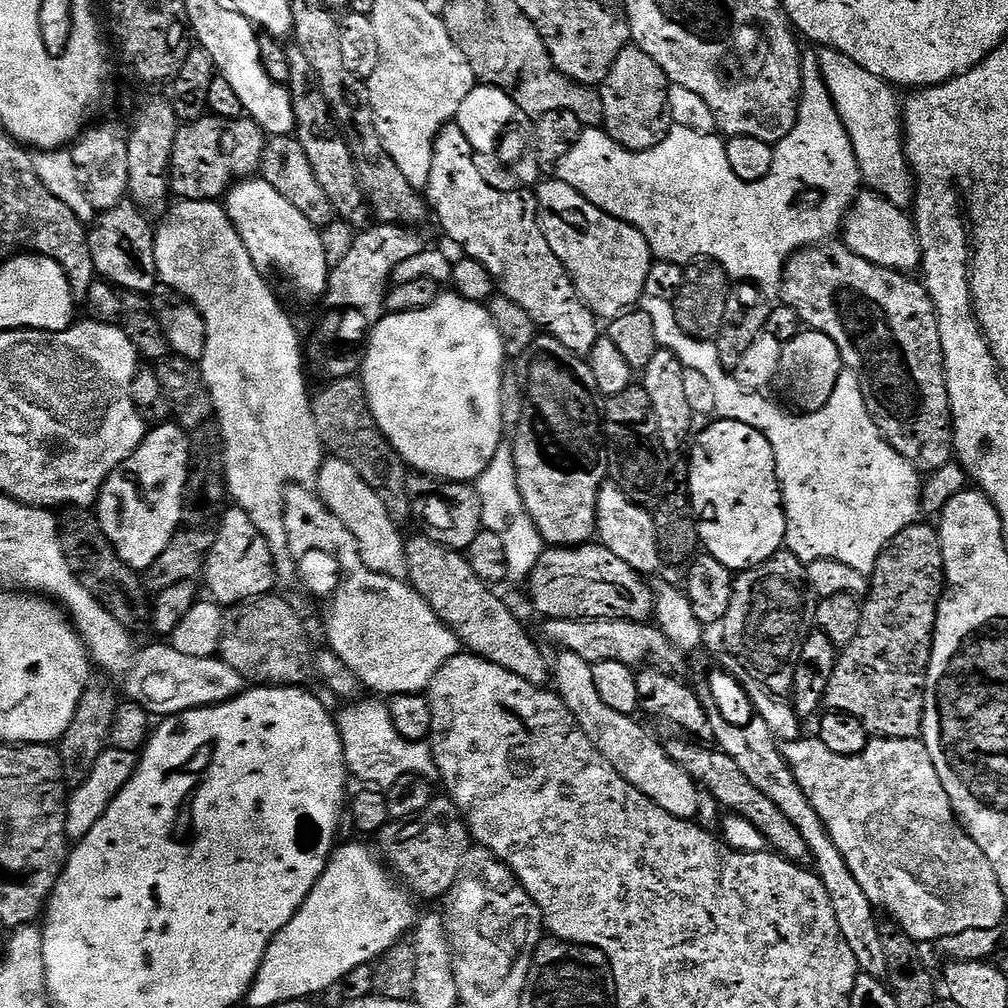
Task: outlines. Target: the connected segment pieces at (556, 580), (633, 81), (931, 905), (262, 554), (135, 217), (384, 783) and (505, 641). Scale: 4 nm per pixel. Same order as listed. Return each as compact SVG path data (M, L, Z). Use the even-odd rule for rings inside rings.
M589 542L586 544L577 544L575 546L548 546L538 558L538 562L534 566L534 570L528 575L526 587L528 587L528 596L532 599L532 604L541 612L541 617L550 620L589 620L590 618L614 618L615 620L639 620L647 621L654 612L654 588L650 583L647 584L645 577L639 572L635 572L630 566L626 566L626 562L622 562L622 558L618 558L618 554L614 554L614 550L610 550L605 544L599 542Z
M629 46L614 58L614 66L610 66L610 74L606 74L598 91L602 98L604 111L603 131L614 142L618 142L631 152L645 152L658 146L668 137L668 131L674 127L668 89L670 81L662 66L650 58L642 49Z
M804 736L798 741L785 743L782 751L792 767L796 781L802 786L806 796L810 798L815 812L828 827L828 832L832 835L832 841L836 843L838 850L846 858L846 864L850 866L850 872L854 874L854 878L858 878L858 886L862 886L862 890L866 890L866 898L870 898L873 908L881 913L888 912L884 914L895 920L902 930L906 930L906 934L910 934L912 940L939 942L950 934L962 934L962 930L990 930L991 928L1000 928L1003 925L1006 898L1002 894L998 874L994 874L994 866L990 866L990 862L978 846L978 842L974 842L974 838L970 838L970 834L960 823L956 811L952 808L950 794L946 794L946 786L942 786L942 778L938 778L938 770L934 770L934 762L926 750L923 739L875 737L858 755L844 756L834 754L818 736L812 736L812 738Z
M235 506L220 520L216 541L211 541L208 561L204 564L202 580L208 583L207 595L221 606L241 604L259 596L269 595L278 579L276 559L272 556L266 538L250 520L246 510Z
M125 202L110 210L99 213L94 223L87 229L90 254L94 258L97 277L116 285L125 293L151 294L158 283L158 262L154 254L156 228L151 224L149 213L133 202Z
M376 698L364 699L357 699L344 706L340 716L338 712L335 717L336 729L340 732L340 741L344 747L345 769L351 775L353 772L361 780L361 785L375 786L380 790L386 790L403 776L415 774L425 778L435 777L437 770L431 747L419 740L402 738L402 734L394 730L394 722L390 722L387 703Z
M423 534L415 535L412 537L409 535L404 545L408 563L407 579L416 589L416 593L430 606L430 610L434 610L434 614L459 638L461 645L471 655L494 662L502 666L502 670L510 670L518 674L518 678L526 678L526 682L531 684L547 685L550 680L550 660L540 653L539 646L532 641L531 634L520 625L519 618L508 609L507 602L496 593L496 590L485 584L482 578L478 578L474 570L470 570L467 555L463 551L442 546Z

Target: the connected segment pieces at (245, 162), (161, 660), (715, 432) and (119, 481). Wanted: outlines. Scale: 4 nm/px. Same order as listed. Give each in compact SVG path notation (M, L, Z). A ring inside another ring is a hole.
M207 114L198 121L181 123L172 151L171 195L180 200L219 201L233 184L259 173L268 141L263 129L247 118L231 120Z
M156 643L160 644L152 644L141 652L139 649L138 655L132 661L132 669L126 673L126 679L123 681L124 688L128 691L127 699L147 708L153 717L167 718L186 710L224 704L245 691L244 676L238 674L238 670L234 670L234 666L224 660L216 656L189 658L179 650L174 650L171 643Z
M713 419L709 428L695 433L692 460L688 466L688 494L692 511L696 513L696 529L700 543L707 555L718 558L734 574L745 572L771 560L772 555L785 547L786 514L784 494L780 491L780 480L776 476L776 459L770 442L754 426L737 420Z
M164 422L147 433L144 441L108 476L100 488L94 511L100 518L100 529L110 538L114 550L132 568L151 569L152 563L166 550L173 536L177 535L184 514L184 490L188 487L190 471L190 436L179 423Z

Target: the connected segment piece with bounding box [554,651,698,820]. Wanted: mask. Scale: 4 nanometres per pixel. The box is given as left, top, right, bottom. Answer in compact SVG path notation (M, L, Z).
M561 651L560 657L554 660L554 691L562 698L564 705L574 714L578 726L594 742L598 754L630 782L646 798L650 798L662 810L674 814L674 818L692 820L698 810L698 790L695 780L691 780L682 770L682 766L675 764L668 756L668 749L663 743L659 744L642 725L639 719L618 714L618 710L612 710L602 702L598 689L594 686L594 674L592 665L586 662L586 658L578 658L578 654Z

